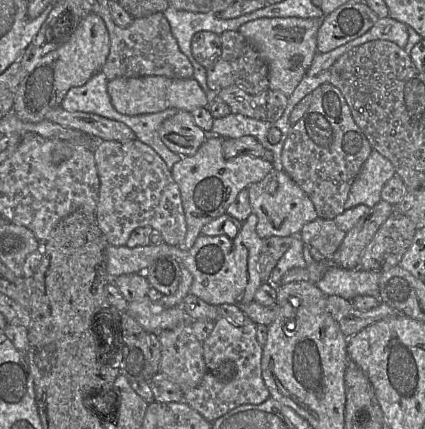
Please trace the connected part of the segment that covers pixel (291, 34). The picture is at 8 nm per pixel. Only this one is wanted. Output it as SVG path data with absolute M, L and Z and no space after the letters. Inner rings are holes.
M323 17L303 19L259 18L244 23L238 29L259 52L269 70L269 89L280 91L289 97L312 64L317 51L317 34Z

